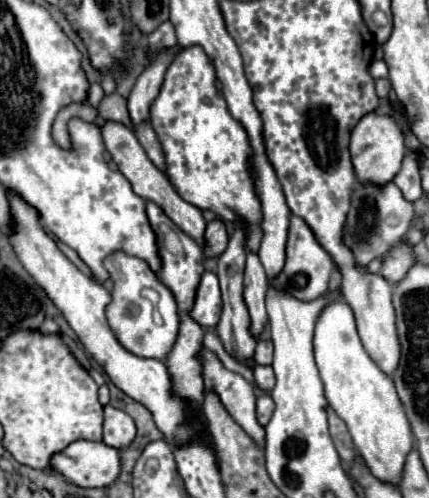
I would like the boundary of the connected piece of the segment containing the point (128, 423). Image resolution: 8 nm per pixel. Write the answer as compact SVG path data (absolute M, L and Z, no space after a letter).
M105 405L105 427L103 443L115 449L127 449L135 439L135 421L121 409Z

